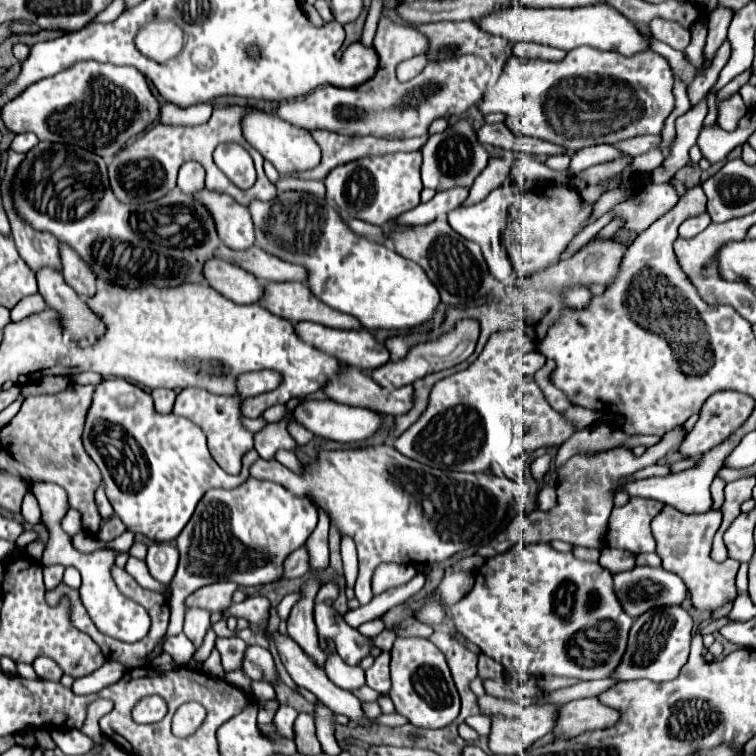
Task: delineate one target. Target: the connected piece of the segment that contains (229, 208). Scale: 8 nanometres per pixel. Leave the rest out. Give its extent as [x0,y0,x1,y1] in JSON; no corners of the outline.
[192,188,254,250]

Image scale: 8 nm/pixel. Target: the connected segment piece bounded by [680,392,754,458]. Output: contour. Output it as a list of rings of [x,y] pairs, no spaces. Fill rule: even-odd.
[[[716,392],[702,406],[700,418],[698,418],[696,426],[692,428],[692,432],[684,438],[684,442],[680,446],[680,452],[686,454],[686,458],[702,456],[702,452],[710,450],[712,446],[720,444],[726,436],[730,436],[748,418],[752,408],[754,408],[754,400],[750,396],[746,396],[746,394],[740,394],[740,392]]]

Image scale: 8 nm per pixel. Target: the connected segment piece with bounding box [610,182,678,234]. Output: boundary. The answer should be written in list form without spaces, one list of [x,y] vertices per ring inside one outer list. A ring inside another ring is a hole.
[[[670,182],[650,184],[650,186],[644,188],[642,202],[634,204],[634,200],[632,200],[628,204],[626,202],[624,204],[616,204],[610,212],[612,212],[614,218],[622,218],[624,220],[622,230],[640,234],[654,220],[658,220],[668,210],[672,210],[676,206],[676,202],[678,202],[678,194],[676,194],[676,188]]]

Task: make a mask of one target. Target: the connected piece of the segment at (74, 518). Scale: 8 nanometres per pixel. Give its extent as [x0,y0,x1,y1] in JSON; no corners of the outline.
[60,510,82,536]

